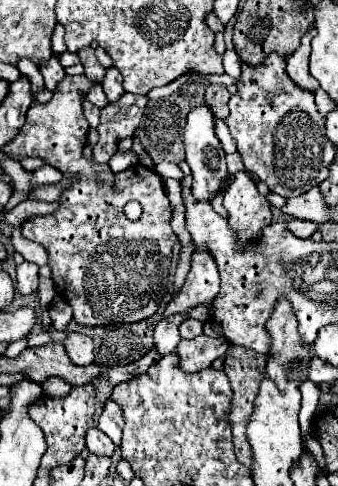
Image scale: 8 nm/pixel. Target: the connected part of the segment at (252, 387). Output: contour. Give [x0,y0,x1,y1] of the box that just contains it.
[223,345,267,469]

